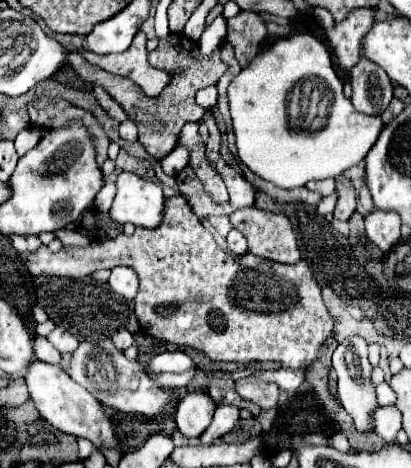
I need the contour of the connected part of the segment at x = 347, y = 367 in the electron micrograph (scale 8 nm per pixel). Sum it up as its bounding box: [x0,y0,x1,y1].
[331,335,377,431]

